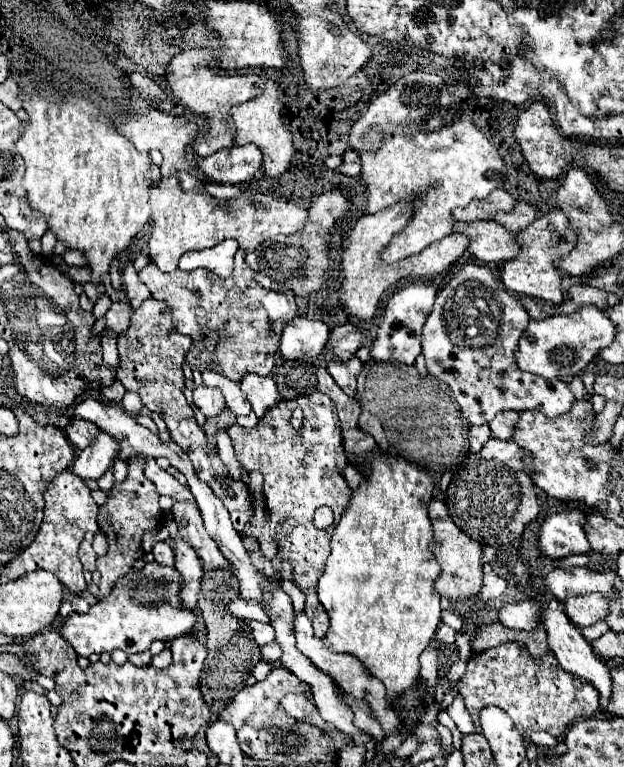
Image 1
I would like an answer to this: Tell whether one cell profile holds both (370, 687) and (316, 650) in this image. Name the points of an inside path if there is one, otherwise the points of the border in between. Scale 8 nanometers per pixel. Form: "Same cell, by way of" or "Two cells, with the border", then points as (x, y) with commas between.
Same cell, by way of (344, 666)

